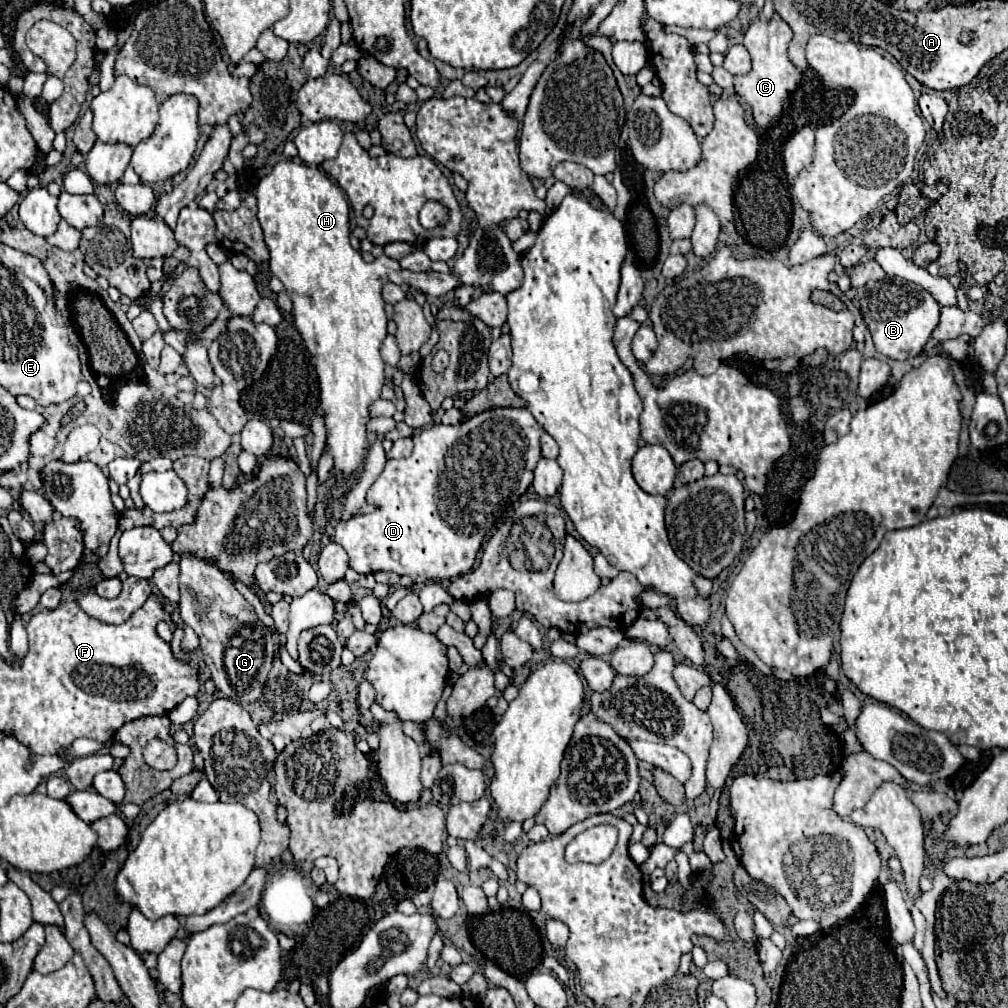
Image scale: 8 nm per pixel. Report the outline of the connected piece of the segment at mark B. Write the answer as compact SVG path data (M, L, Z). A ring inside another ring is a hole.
M895 276L883 278L861 292L861 312L869 326L877 352L893 360L919 356L939 322L937 300L925 288Z

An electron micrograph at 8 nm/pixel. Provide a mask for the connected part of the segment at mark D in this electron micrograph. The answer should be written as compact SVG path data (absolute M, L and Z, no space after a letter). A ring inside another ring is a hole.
M497 408L497 410L487 410L481 412L469 420L463 420L461 424L455 426L445 426L445 424L433 424L433 426L425 426L423 430L413 434L413 452L409 458L401 458L401 460L389 460L383 468L383 472L379 474L379 478L373 482L373 486L367 492L367 502L373 504L377 510L365 516L355 516L351 520L341 520L339 526L335 528L335 542L341 544L347 554L349 554L349 566L359 572L359 574L371 574L371 572L395 572L399 576L411 576L413 582L417 586L425 584L427 580L445 580L445 578L453 578L459 574L467 574L473 568L475 556L481 548L483 538L487 536L487 532L493 528L493 524L497 522L497 518L501 518L507 508L519 500L519 496L531 486L533 482L533 470L537 466L537 462L541 460L541 448L539 448L539 438L543 434L543 426L533 418L533 414L527 408Z

